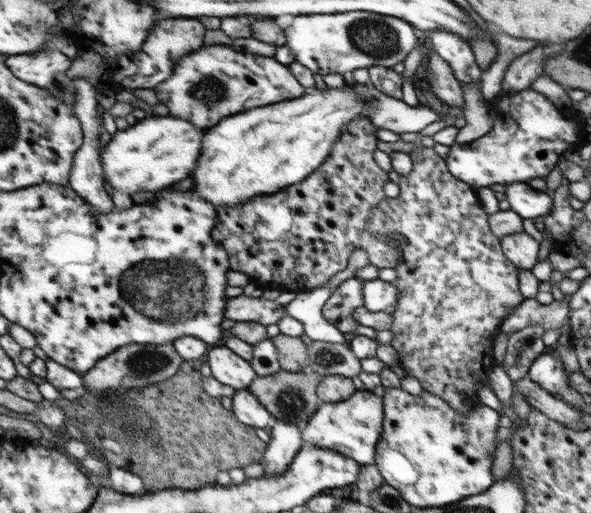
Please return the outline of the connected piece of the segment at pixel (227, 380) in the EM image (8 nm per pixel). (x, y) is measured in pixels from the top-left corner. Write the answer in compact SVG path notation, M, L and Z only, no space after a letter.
M223 344L209 347L206 363L215 381L235 391L247 390L249 382L255 378L256 372L251 370L250 362L237 356L232 349L227 350Z

